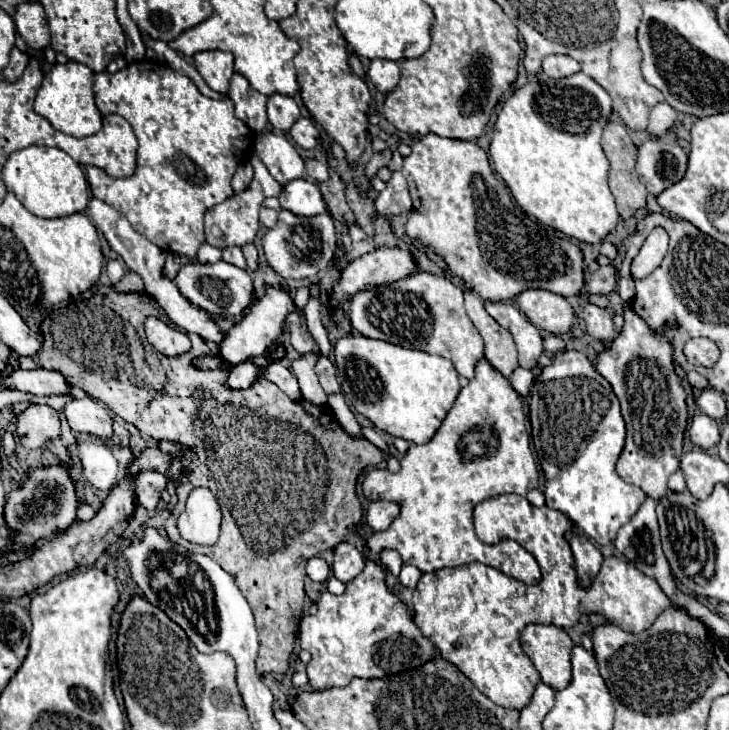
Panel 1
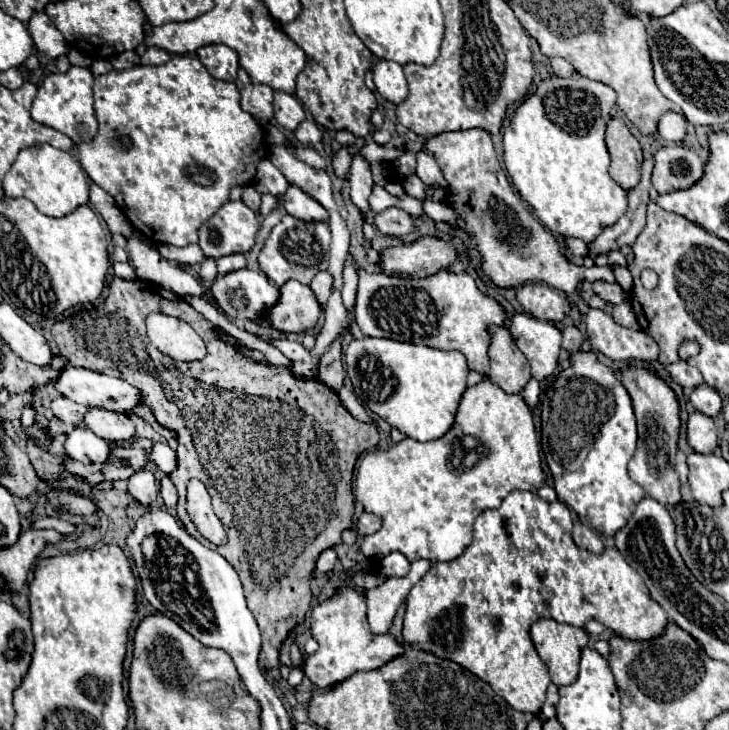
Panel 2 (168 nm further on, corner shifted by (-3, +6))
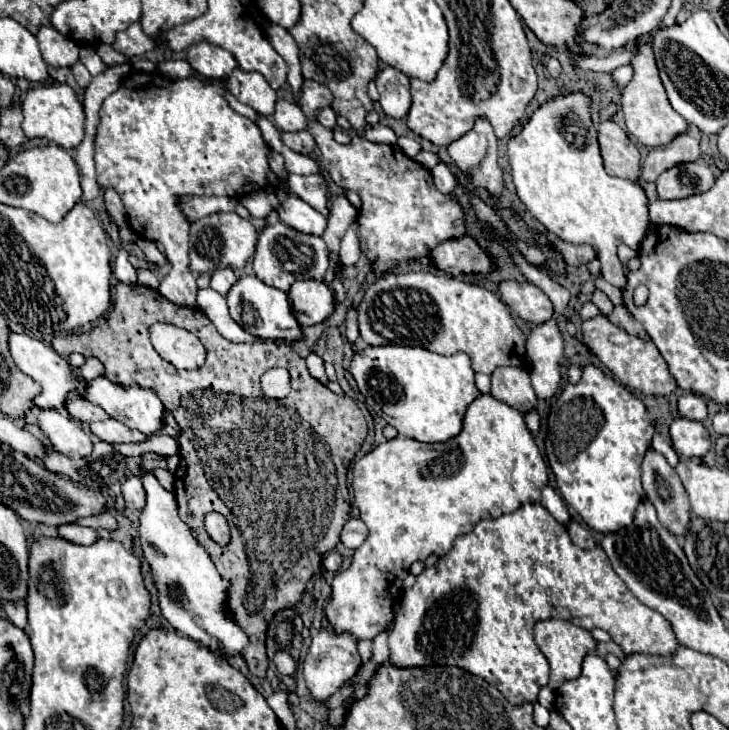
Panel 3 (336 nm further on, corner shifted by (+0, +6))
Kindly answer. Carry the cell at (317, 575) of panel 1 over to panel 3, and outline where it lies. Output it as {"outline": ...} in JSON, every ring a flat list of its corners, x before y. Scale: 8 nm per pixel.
{"outline":[[328,552,328,554,322,558,322,566,324,566,328,572,338,572,340,566,342,566,342,556,336,554,336,552]]}

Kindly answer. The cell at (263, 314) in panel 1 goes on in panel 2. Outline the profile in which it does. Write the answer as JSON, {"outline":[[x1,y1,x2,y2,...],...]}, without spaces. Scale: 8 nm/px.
{"outline":[[297,280,285,282,279,304,269,310,269,322,279,332,305,332,315,328,321,316,321,304,313,290]]}

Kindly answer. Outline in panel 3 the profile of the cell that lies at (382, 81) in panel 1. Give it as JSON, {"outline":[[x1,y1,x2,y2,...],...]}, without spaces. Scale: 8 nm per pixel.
{"outline":[[384,66,376,78,376,88,380,92,380,106,392,118,404,118,410,108,410,80,406,74,392,66]]}

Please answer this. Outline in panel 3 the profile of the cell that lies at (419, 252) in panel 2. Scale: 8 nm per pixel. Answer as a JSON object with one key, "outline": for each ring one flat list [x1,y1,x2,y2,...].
{"outline":[[452,238,438,244,430,252,430,260,438,270,444,270,452,276,470,274,470,272,490,272,490,260,484,250,472,238]]}

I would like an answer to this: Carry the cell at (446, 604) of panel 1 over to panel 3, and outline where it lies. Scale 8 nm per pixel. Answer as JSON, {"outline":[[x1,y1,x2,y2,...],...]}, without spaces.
{"outline":[[526,502,518,510,502,514,496,520,480,520,470,534,458,536,448,554,416,576,416,584,404,592,400,610,394,618,396,622,388,636,392,664,402,668,430,664,460,666,474,676,482,676,488,684,494,684,494,688,498,688,514,706,526,702,534,704,540,688,548,684,550,666,532,636,532,628,538,620,558,618,570,620,586,630,602,628,624,654,642,652,670,656,678,646,670,622,660,612,644,606,626,588,624,580,614,572,606,552,600,546,594,550,574,546,566,526,554,520,554,516,538,502]]}

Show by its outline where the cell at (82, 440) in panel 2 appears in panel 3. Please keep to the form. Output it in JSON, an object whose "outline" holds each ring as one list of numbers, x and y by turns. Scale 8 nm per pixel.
{"outline":[[42,410,38,416,38,426,58,452,70,458,90,456,94,444,82,430,82,424,70,416,60,414,58,410]]}

